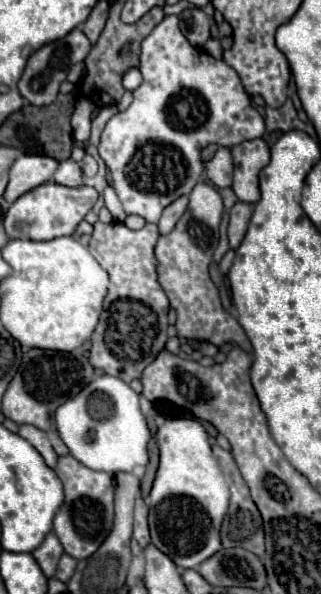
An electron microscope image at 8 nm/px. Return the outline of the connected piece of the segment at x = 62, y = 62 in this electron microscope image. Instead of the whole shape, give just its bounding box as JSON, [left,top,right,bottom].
[18,28,92,106]

